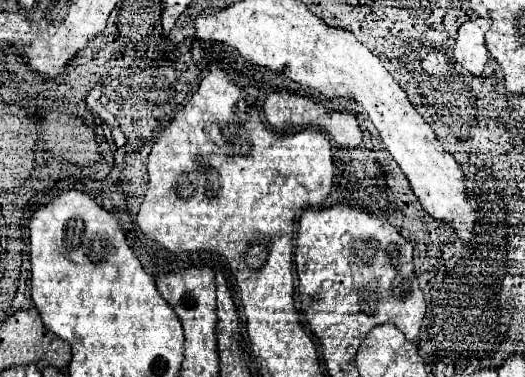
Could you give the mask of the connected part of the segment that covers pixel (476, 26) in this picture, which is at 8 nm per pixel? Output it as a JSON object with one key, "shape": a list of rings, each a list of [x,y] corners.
{"shape":[[[478,17],[468,23],[462,23],[458,29],[458,39],[454,43],[454,57],[472,75],[482,75],[484,65],[488,61],[488,49],[484,43],[488,27],[490,19]]]}

